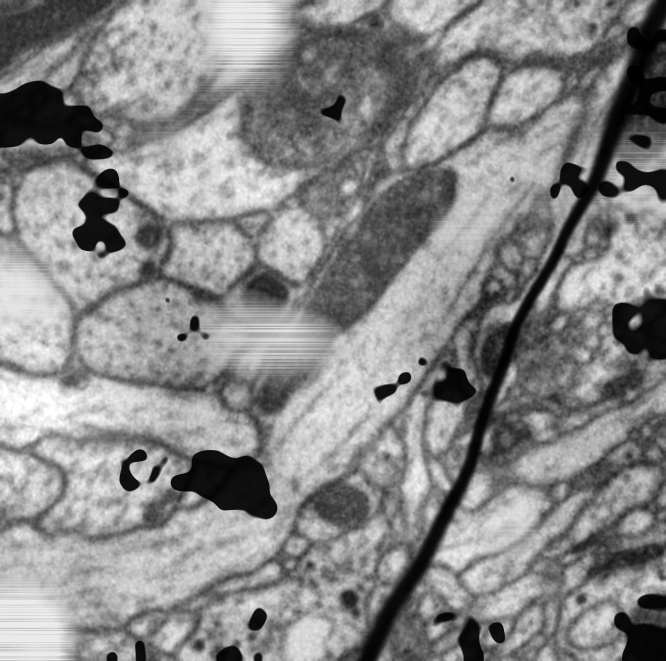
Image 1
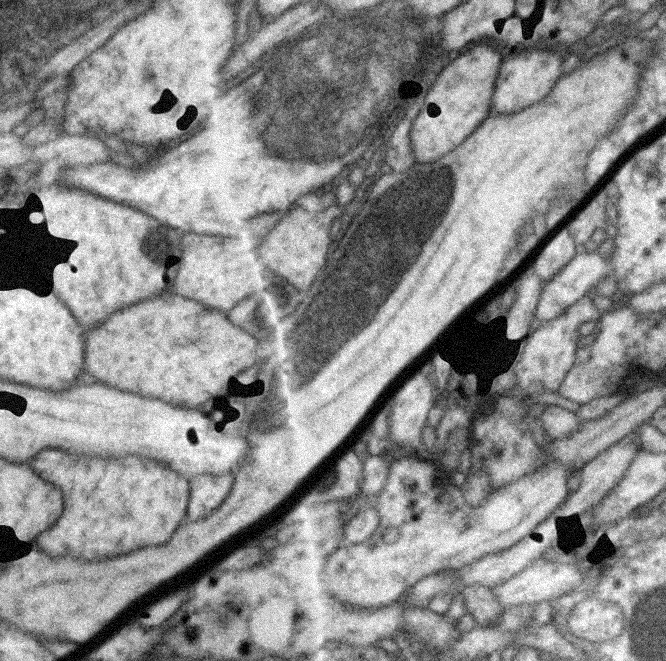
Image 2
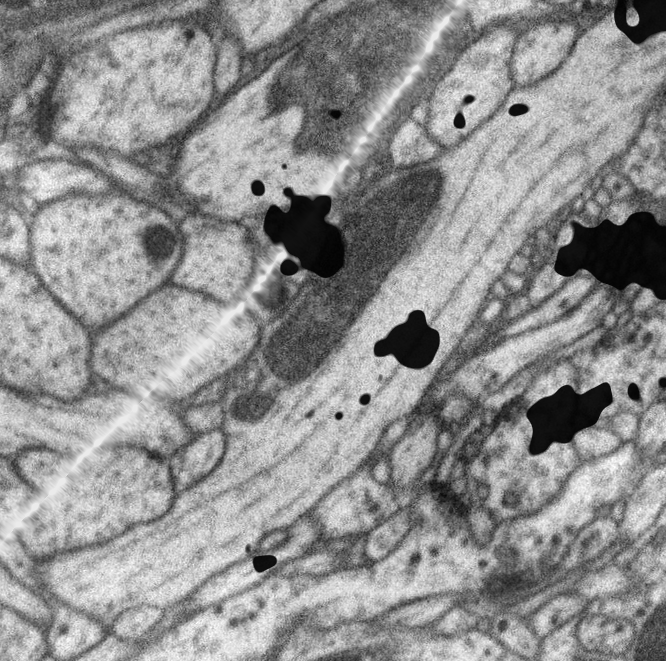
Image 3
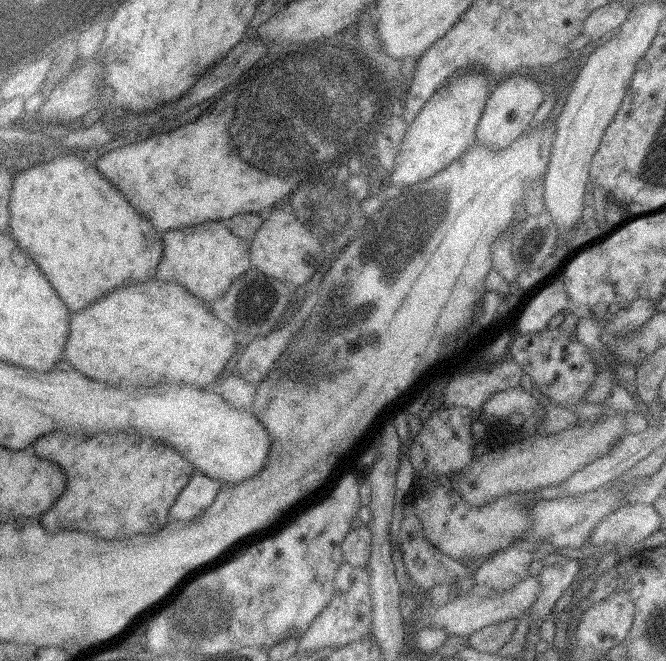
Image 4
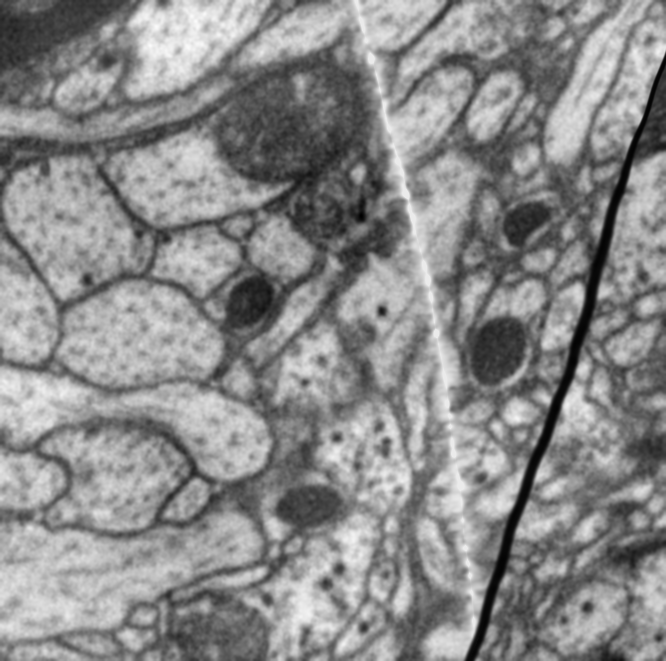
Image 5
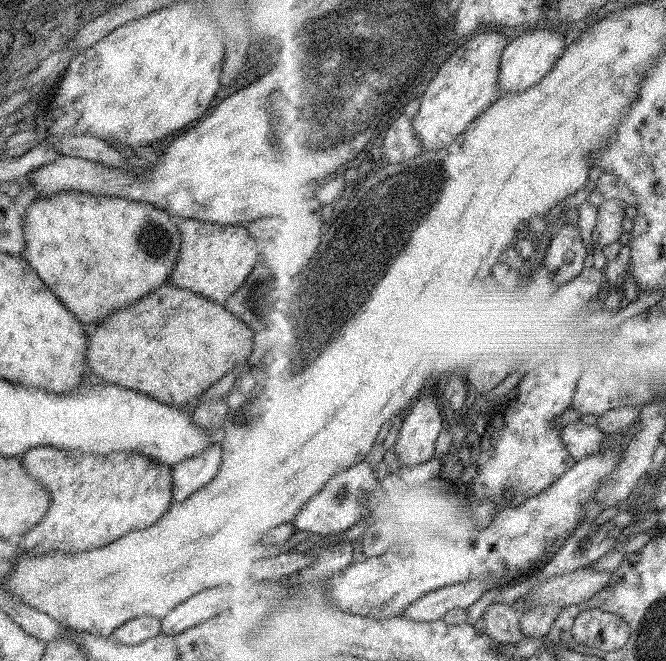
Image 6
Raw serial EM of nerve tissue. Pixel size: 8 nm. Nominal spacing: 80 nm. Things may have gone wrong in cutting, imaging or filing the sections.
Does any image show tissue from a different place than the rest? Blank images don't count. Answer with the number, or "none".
none

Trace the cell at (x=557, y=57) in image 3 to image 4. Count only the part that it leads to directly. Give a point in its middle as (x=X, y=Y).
(x=514, y=101)

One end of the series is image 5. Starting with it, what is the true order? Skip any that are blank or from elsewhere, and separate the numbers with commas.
5, 4, 1, 2, 6, 3

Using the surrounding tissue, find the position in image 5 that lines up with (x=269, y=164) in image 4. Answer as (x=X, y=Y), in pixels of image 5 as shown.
(x=271, y=169)

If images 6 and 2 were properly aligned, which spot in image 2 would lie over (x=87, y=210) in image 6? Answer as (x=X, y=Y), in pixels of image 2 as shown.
(x=94, y=217)

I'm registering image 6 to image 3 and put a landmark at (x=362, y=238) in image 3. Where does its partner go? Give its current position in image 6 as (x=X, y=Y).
(x=360, y=236)

